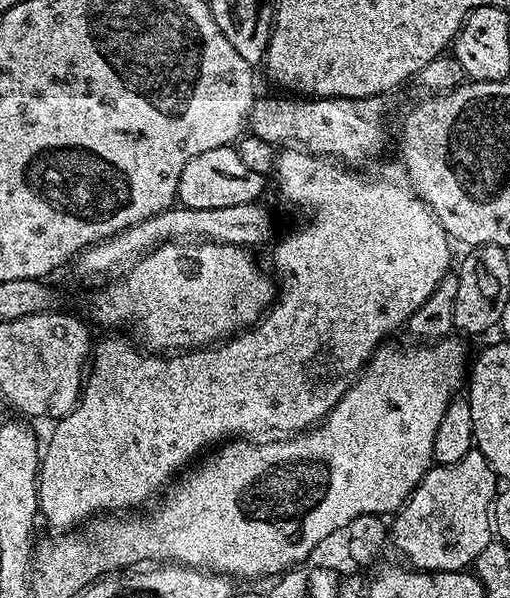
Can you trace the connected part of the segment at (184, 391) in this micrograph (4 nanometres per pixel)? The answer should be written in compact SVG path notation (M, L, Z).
M285 149L278 154L277 166L271 172L272 182L273 179L277 182L277 191L283 202L290 203L305 213L305 224L295 228L290 235L282 234L272 244L274 247L271 271L279 288L275 295L276 302L248 329L224 340L218 347L206 345L200 349L166 355L136 351L125 339L105 339L98 347L96 344L92 348L91 366L88 368L81 395L71 413L52 424L53 432L49 435L49 444L44 444L41 470L37 476L39 511L44 522L46 519L54 527L54 532L68 532L102 513L125 513L130 509L144 508L141 506L152 495L160 496L170 486L171 480L180 476L198 456L208 452L214 445L220 445L234 437L265 437L270 433L308 431L310 427L320 423L345 396L354 379L364 371L374 351L382 346L384 339L381 338L399 330L400 327L402 330L408 324L411 313L415 313L415 309L419 309L419 305L423 305L423 301L427 301L427 297L435 293L439 281L443 281L443 277L450 274L449 262L453 259L454 248L443 225L437 220L433 210L413 192L408 182L400 183L397 179L368 179L357 171L360 170L350 169L340 161L326 159L324 155L312 155L310 151Z

